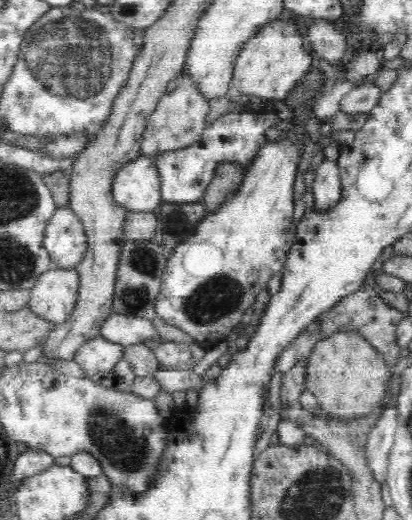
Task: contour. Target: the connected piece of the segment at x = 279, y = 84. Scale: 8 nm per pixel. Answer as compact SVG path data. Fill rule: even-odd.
M275 21L269 23L251 38L243 47L234 68L234 78L230 83L230 94L254 95L262 99L281 100L301 84L303 78L310 73L311 59L309 51L305 51L305 38L299 35L297 25L291 22Z

